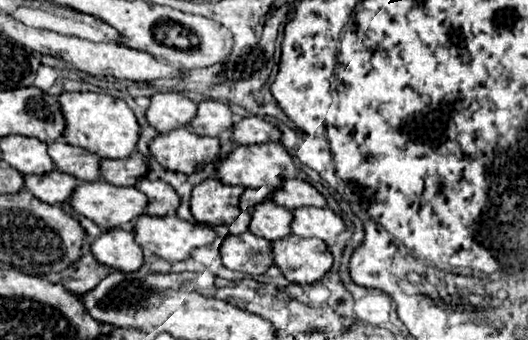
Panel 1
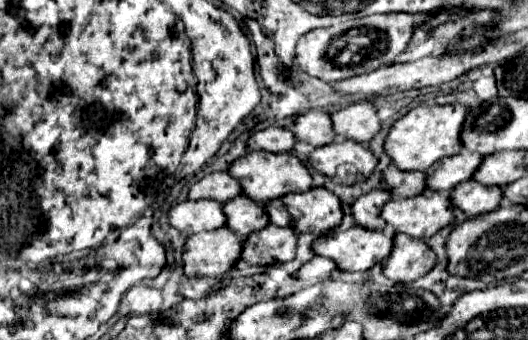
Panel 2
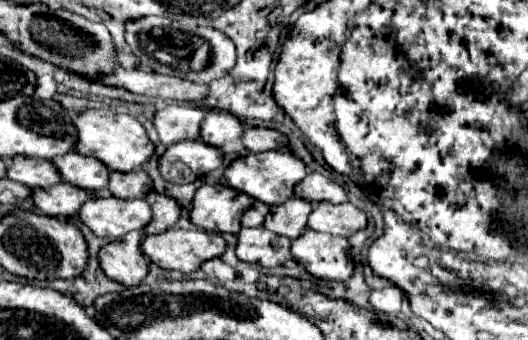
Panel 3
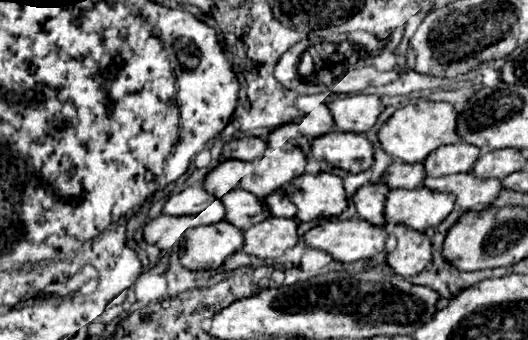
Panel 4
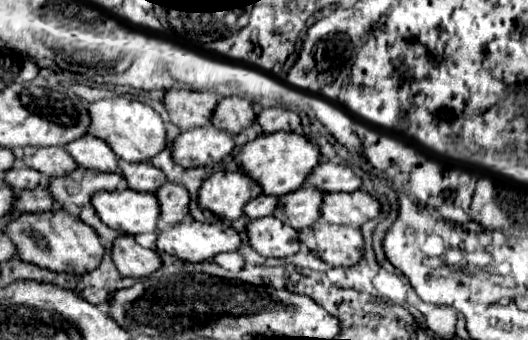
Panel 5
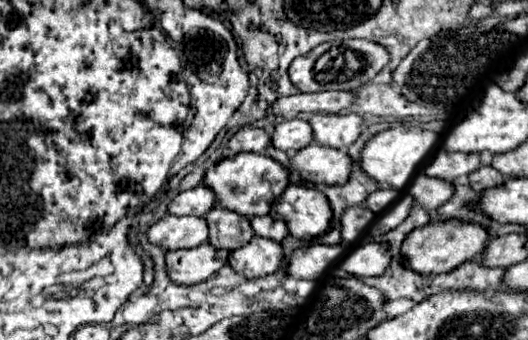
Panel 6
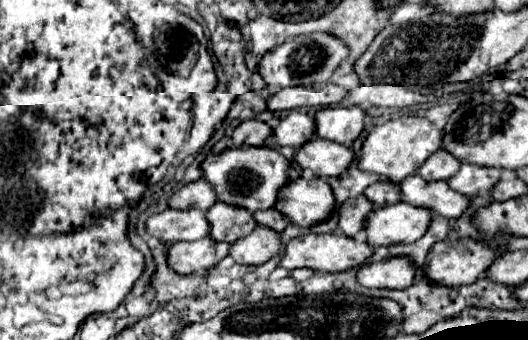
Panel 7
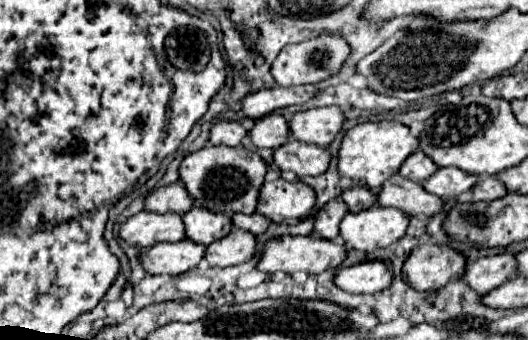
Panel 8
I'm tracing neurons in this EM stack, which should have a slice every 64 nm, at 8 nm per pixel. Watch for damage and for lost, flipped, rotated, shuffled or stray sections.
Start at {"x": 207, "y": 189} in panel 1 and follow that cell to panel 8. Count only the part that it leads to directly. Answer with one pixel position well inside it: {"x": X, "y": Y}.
{"x": 285, "y": 203}

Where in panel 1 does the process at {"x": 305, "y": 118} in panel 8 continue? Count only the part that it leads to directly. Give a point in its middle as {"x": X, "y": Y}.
{"x": 170, "y": 112}

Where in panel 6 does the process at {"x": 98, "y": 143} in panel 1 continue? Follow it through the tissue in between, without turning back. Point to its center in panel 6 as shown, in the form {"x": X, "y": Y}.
{"x": 398, "y": 159}

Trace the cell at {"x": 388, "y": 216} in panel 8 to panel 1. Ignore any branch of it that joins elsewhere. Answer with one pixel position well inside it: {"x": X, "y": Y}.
{"x": 108, "y": 206}

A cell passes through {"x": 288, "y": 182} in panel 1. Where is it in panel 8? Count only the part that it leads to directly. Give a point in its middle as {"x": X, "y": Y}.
{"x": 174, "y": 199}

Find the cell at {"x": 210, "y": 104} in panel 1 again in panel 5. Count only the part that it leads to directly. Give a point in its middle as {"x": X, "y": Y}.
{"x": 232, "y": 115}

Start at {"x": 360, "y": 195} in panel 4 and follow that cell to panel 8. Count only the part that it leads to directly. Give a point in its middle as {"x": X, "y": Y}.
{"x": 328, "y": 222}

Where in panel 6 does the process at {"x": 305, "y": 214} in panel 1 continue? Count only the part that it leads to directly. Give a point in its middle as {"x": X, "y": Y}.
{"x": 170, "y": 233}

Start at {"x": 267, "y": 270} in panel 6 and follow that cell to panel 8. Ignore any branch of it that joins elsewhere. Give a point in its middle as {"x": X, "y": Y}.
{"x": 232, "y": 250}

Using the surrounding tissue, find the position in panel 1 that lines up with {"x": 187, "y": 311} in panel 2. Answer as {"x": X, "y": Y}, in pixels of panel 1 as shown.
{"x": 333, "y": 320}

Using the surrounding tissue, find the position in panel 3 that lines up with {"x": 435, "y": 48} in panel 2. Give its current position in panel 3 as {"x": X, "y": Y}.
{"x": 92, "y": 48}

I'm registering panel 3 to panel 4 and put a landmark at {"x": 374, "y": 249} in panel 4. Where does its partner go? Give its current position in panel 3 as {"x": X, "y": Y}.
{"x": 165, "y": 260}

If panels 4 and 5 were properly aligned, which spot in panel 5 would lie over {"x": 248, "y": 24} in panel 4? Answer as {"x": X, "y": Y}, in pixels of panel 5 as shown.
{"x": 268, "y": 27}

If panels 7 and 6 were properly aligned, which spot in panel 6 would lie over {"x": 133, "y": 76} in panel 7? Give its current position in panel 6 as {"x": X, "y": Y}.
{"x": 157, "y": 81}

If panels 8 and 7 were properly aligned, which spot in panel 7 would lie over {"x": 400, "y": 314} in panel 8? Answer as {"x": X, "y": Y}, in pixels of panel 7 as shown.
{"x": 416, "y": 312}

